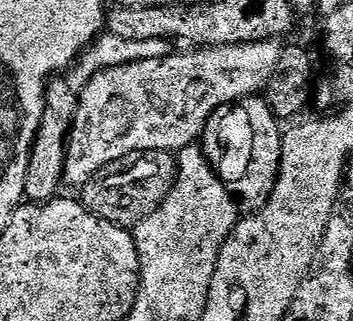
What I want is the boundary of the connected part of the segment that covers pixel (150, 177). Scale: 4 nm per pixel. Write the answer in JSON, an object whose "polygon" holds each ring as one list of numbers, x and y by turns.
{"polygon":[[162,149,134,151,95,170,79,186,78,200,88,213,122,229,134,229,167,202,177,179,175,156]]}

